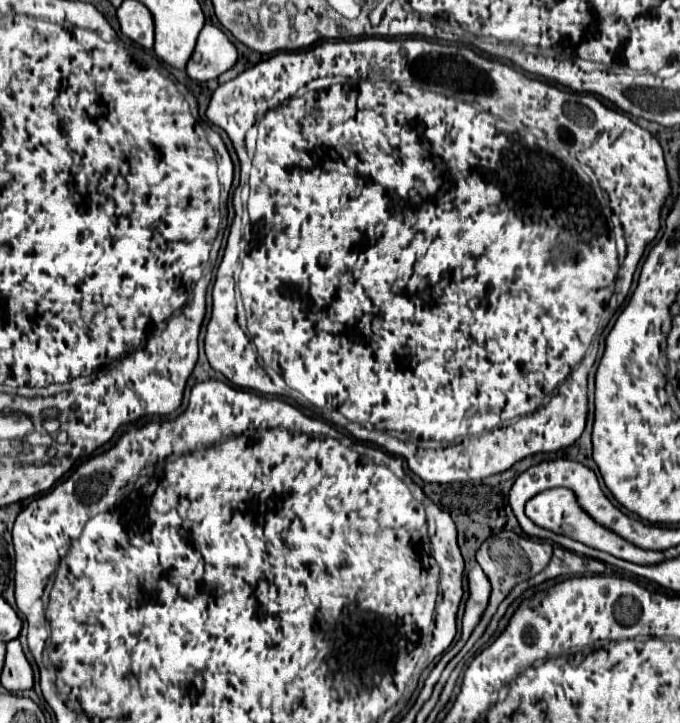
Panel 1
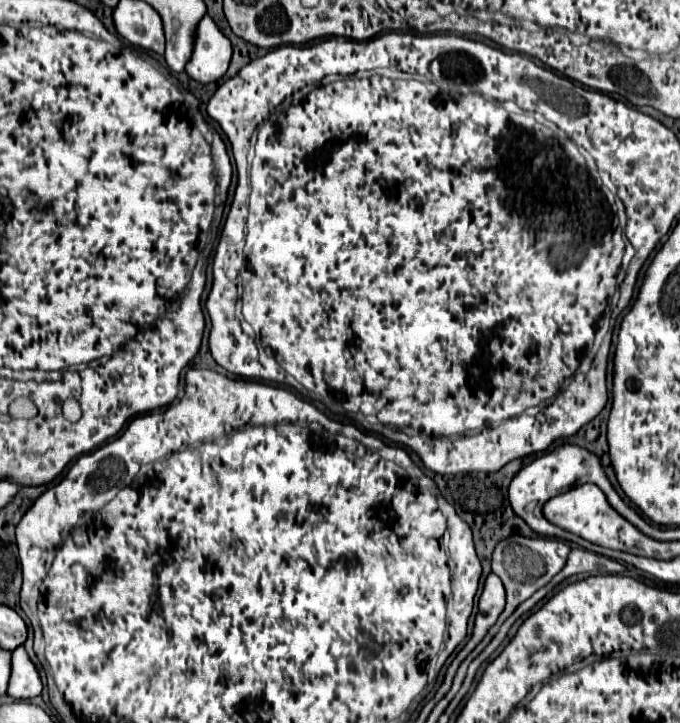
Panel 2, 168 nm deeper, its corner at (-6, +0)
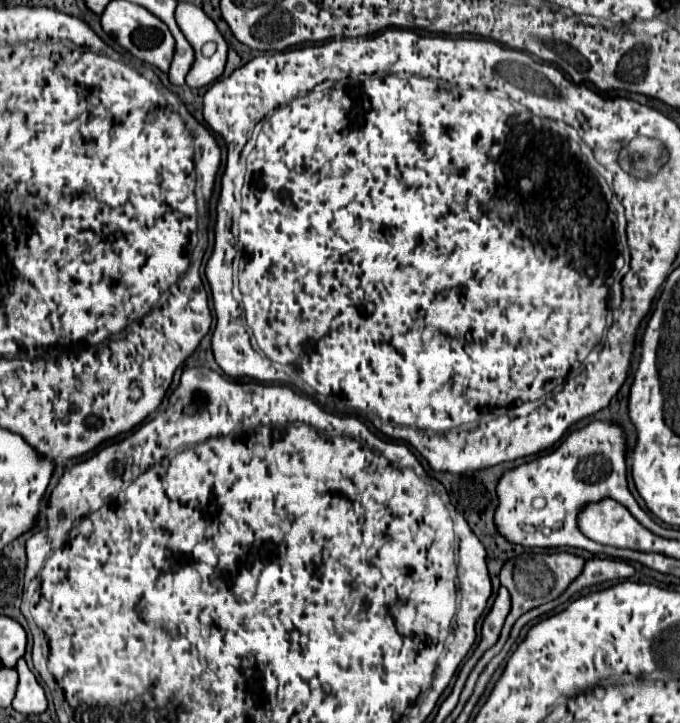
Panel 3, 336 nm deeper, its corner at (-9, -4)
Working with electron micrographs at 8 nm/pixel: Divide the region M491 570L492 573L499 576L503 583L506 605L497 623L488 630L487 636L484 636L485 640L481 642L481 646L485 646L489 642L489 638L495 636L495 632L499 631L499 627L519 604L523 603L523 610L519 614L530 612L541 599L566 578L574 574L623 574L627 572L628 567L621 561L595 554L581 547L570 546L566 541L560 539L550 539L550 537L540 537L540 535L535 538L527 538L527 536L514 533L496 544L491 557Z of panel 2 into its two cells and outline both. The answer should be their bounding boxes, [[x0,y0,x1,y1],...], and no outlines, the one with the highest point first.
[[481,533,571,646],[519,546,628,614]]

